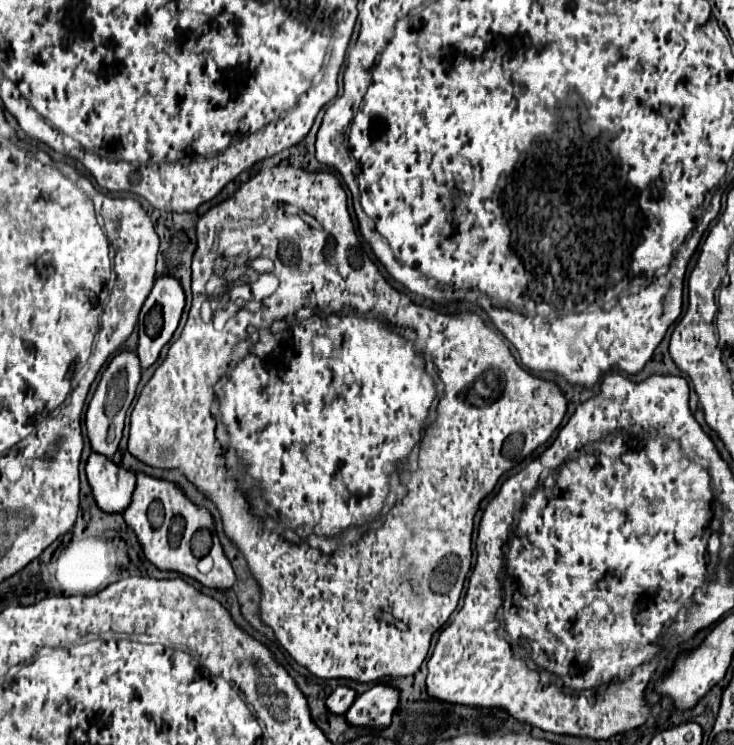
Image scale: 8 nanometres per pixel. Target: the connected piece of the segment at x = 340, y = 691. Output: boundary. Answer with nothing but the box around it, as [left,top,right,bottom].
[325,686,355,716]

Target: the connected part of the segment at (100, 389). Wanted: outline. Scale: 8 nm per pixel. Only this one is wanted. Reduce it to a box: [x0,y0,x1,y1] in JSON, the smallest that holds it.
[85,352,141,458]

